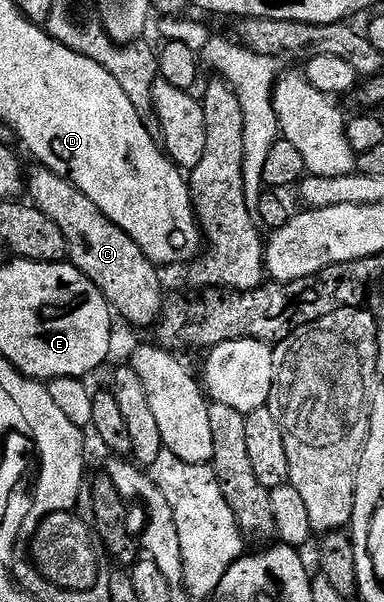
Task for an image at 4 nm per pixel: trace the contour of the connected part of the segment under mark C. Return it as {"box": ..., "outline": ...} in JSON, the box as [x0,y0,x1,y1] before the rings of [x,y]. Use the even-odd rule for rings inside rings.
{"box":[25,167,165,326],"outline":[[[35,167],[32,173],[30,170],[25,181],[25,189],[28,194],[31,192],[30,200],[35,208],[40,209],[45,215],[49,215],[49,219],[53,219],[53,223],[57,223],[57,227],[61,227],[61,235],[65,235],[70,264],[80,269],[96,285],[101,291],[101,295],[105,295],[112,310],[118,316],[120,313],[131,325],[154,326],[163,315],[165,296],[163,297],[163,281],[159,278],[160,270],[147,258],[145,251],[141,251],[141,247],[137,247],[137,243],[133,243],[133,239],[129,239],[129,235],[125,235],[125,231],[121,231],[121,227],[113,224],[103,214],[101,207],[97,207],[97,203],[93,203],[93,199],[89,199],[89,195],[82,193],[67,178],[59,177],[52,169]]]}

